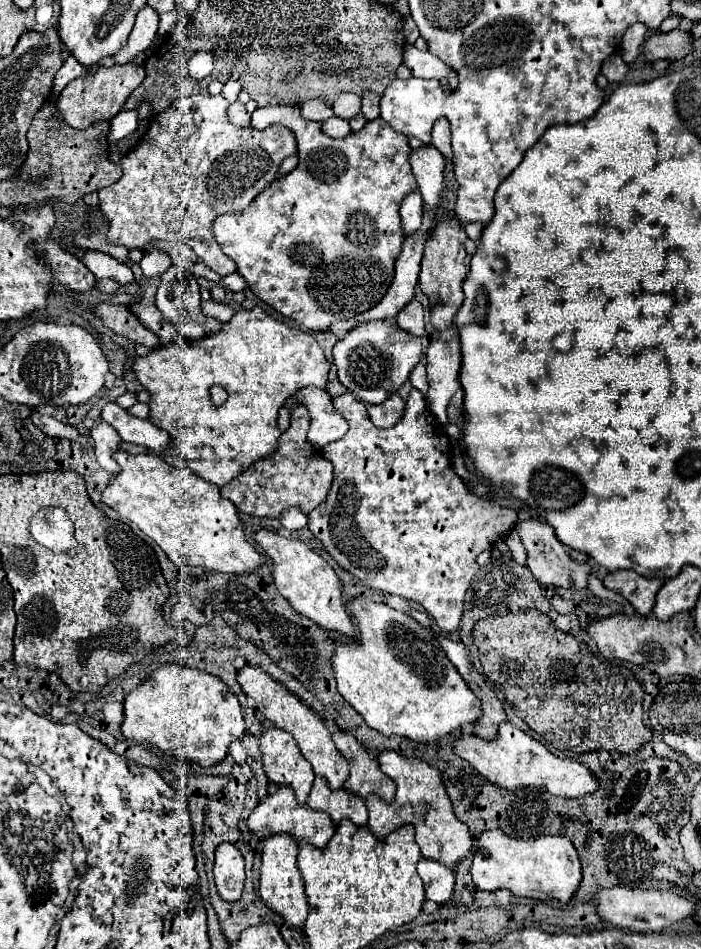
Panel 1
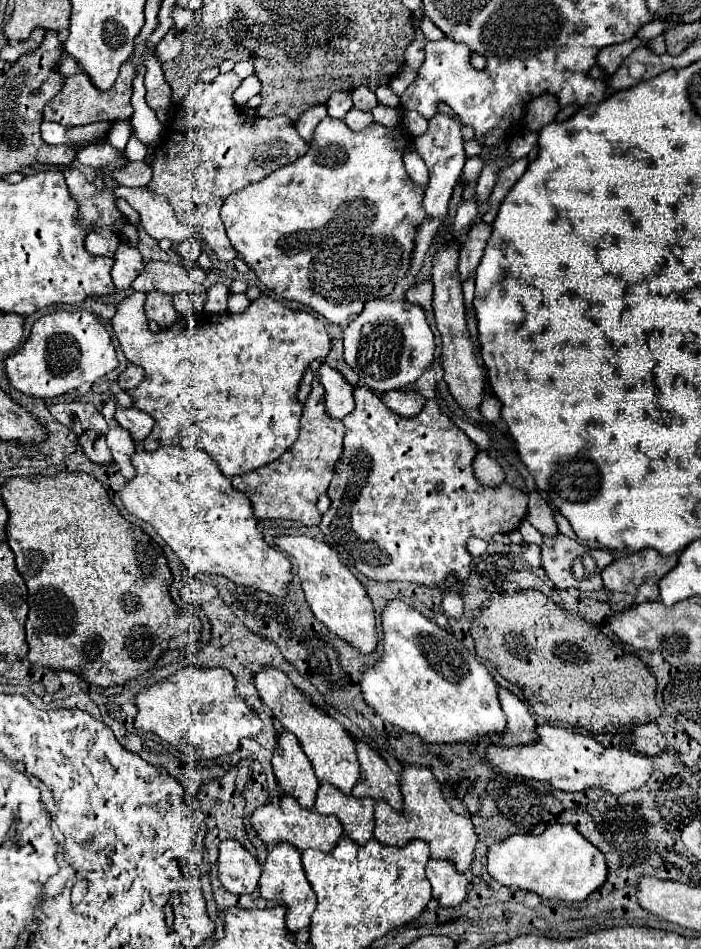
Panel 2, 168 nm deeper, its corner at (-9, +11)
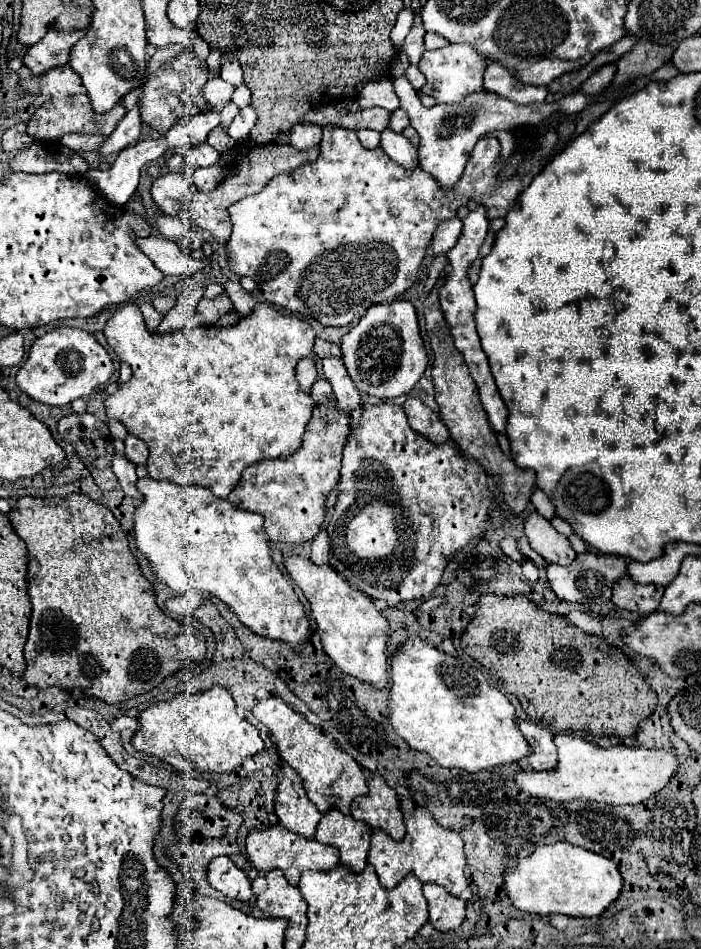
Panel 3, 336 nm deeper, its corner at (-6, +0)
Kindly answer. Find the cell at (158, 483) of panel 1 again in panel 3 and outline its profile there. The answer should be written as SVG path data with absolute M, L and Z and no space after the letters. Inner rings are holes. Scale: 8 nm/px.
M147 477L137 481L137 489L145 495L145 501L135 511L135 545L145 555L159 581L163 581L175 593L205 591L217 597L255 635L283 641L293 651L305 645L309 639L309 619L293 587L285 581L283 573L271 559L269 537L265 533L261 515L241 511L227 499L217 499L209 489L197 485L181 487L177 483Z

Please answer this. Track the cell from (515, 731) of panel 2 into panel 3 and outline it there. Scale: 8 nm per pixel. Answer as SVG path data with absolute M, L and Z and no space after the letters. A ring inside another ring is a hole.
M519 721L519 729L533 747L533 755L529 755L529 759L527 759L531 769L535 769L535 771L555 769L557 767L557 749L553 743L555 735L535 723L525 723L525 721Z

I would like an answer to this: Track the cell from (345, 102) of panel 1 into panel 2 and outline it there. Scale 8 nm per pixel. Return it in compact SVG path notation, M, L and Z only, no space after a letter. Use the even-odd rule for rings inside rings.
M360 86L352 92L352 100L354 100L354 108L362 110L362 112L370 112L378 104L376 94L370 88L364 88L364 86Z

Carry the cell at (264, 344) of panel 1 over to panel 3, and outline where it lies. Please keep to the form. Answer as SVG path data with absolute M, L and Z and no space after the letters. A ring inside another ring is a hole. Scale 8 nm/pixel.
M257 303L251 315L241 317L231 327L183 327L159 335L145 329L137 305L127 305L117 309L107 321L105 337L121 361L133 369L131 379L107 397L105 413L109 419L123 423L129 435L147 443L147 471L151 479L173 481L183 487L201 485L211 489L215 497L227 499L249 463L289 457L301 447L315 407L311 393L301 391L295 379L295 365L313 353L315 331L307 321L283 315L267 303Z

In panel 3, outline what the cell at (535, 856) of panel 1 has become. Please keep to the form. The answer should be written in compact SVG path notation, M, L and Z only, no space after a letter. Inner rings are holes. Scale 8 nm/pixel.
M565 841L541 845L527 859L507 861L503 879L505 889L517 909L547 917L553 913L571 917L599 917L613 901L617 901L623 889L623 877L611 859Z

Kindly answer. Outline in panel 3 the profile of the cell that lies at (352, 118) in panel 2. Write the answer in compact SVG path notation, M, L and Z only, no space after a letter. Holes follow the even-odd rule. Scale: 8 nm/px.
M359 129L357 135L359 135L359 141L361 141L363 147L367 147L367 149L379 147L379 133L377 131L373 131L373 129Z

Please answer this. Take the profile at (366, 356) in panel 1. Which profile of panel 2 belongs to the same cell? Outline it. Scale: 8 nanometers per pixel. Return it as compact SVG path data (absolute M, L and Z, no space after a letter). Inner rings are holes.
M372 300L364 306L362 314L358 314L344 330L344 360L346 360L346 364L360 376L358 384L368 386L370 390L374 390L378 394L414 384L422 376L422 372L432 364L434 348L436 348L434 334L428 326L424 310L416 304L406 302L406 300Z

